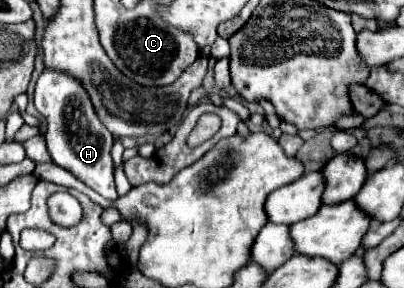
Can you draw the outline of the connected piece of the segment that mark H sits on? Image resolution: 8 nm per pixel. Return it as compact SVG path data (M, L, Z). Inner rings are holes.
M44 69L36 89L34 89L34 105L40 111L40 115L44 115L46 119L46 145L48 145L48 153L50 153L50 161L66 171L70 171L76 179L84 181L88 187L92 187L96 193L100 193L102 197L114 201L118 199L116 193L116 185L114 185L114 163L112 163L112 133L100 123L92 101L88 99L88 93L84 91L82 83L62 71L52 71L52 69ZM68 113L72 113L74 117L78 117L78 129L76 133L68 131L66 125L66 117Z

